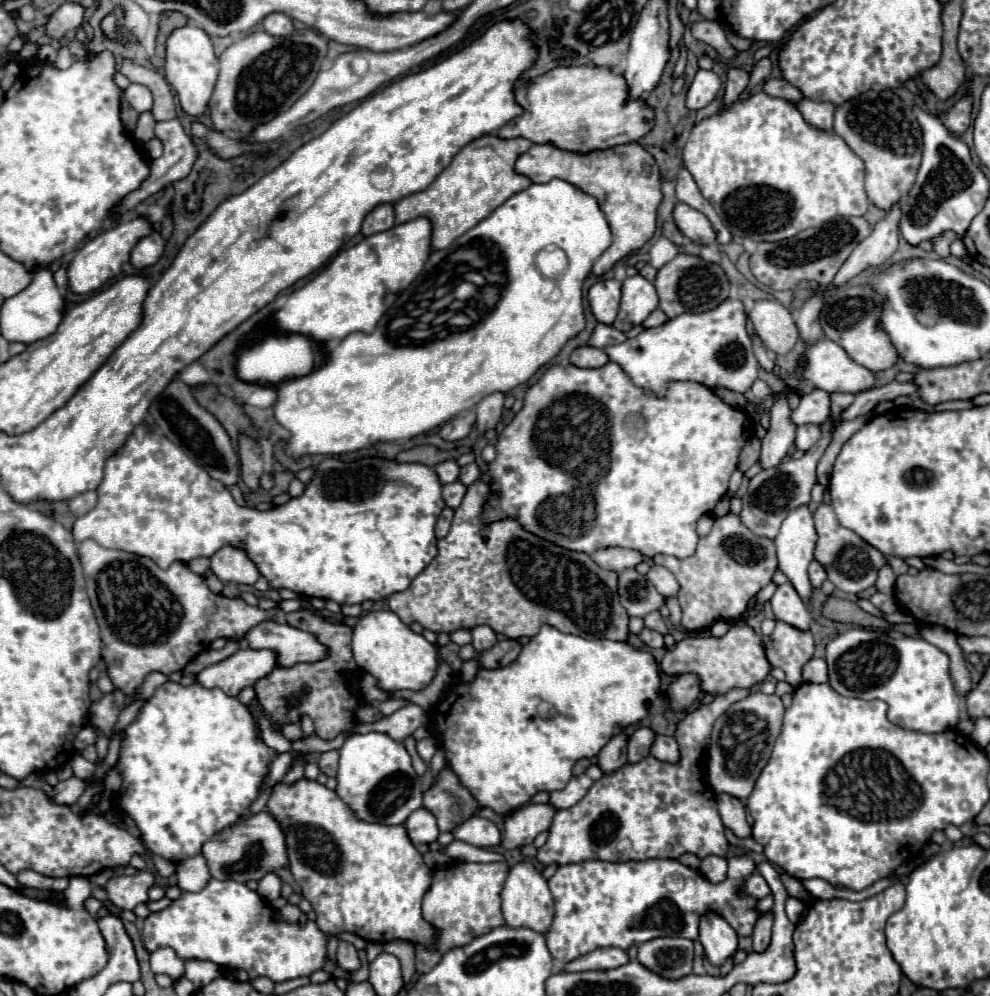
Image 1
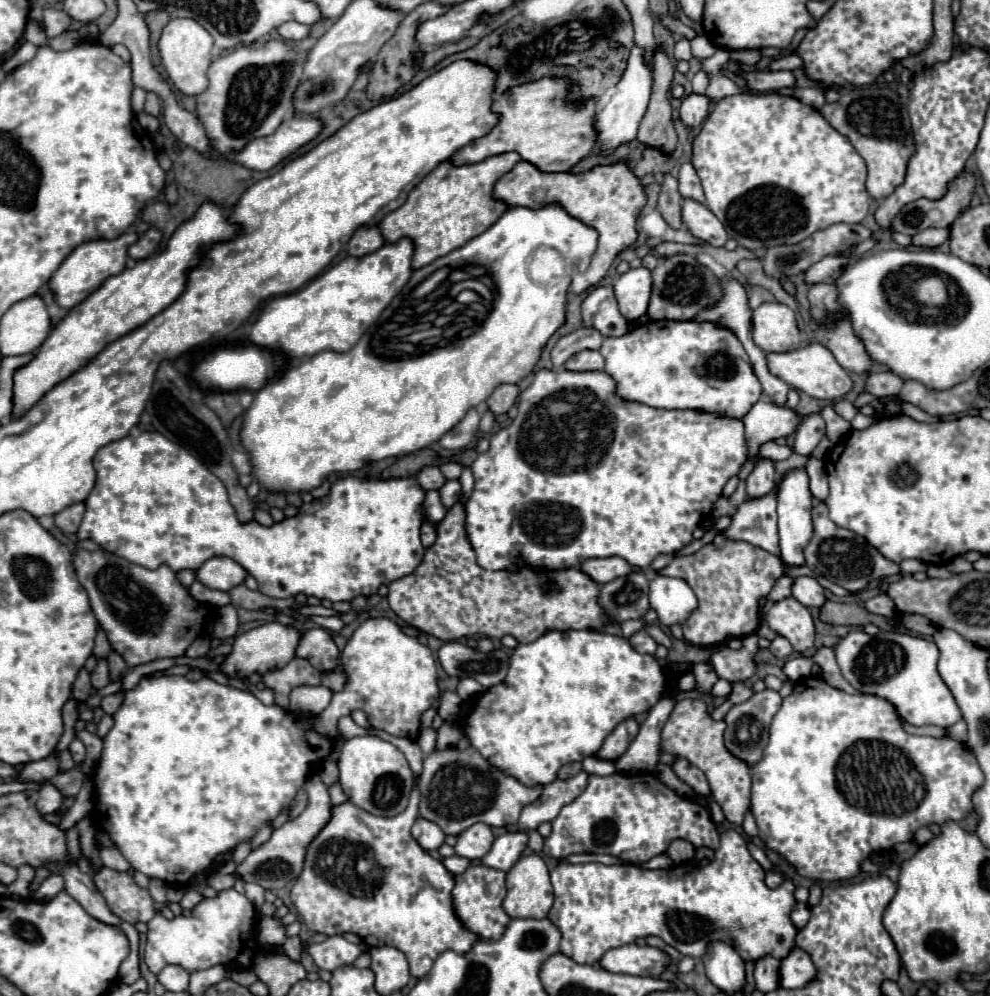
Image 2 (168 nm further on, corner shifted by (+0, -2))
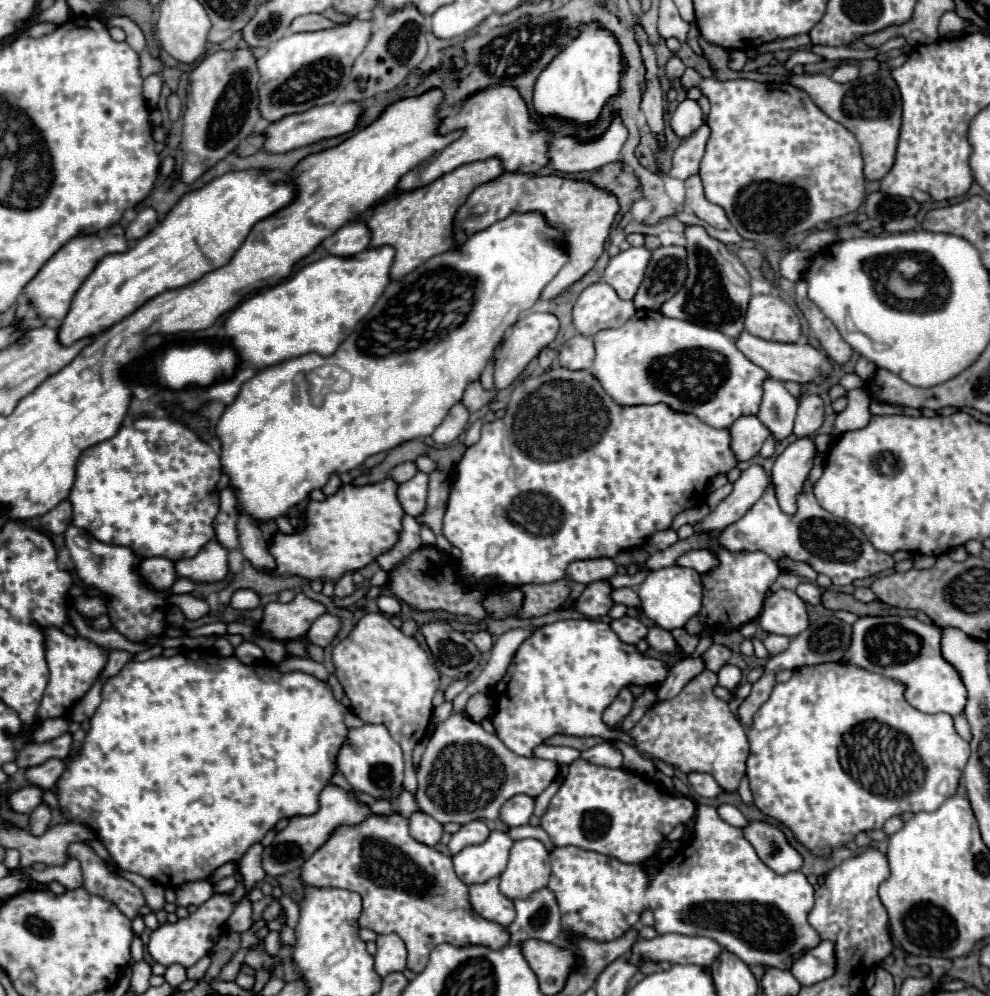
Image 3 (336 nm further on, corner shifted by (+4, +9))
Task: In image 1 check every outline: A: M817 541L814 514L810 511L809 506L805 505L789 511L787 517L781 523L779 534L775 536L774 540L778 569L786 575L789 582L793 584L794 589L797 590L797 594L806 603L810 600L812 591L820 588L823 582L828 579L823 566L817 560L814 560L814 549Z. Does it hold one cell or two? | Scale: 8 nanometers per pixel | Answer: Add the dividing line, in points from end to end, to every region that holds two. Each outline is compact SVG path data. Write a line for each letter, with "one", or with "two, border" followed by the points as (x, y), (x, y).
A: two, border (813, 559), (808, 565), (807, 574), (808, 580), (814, 588)

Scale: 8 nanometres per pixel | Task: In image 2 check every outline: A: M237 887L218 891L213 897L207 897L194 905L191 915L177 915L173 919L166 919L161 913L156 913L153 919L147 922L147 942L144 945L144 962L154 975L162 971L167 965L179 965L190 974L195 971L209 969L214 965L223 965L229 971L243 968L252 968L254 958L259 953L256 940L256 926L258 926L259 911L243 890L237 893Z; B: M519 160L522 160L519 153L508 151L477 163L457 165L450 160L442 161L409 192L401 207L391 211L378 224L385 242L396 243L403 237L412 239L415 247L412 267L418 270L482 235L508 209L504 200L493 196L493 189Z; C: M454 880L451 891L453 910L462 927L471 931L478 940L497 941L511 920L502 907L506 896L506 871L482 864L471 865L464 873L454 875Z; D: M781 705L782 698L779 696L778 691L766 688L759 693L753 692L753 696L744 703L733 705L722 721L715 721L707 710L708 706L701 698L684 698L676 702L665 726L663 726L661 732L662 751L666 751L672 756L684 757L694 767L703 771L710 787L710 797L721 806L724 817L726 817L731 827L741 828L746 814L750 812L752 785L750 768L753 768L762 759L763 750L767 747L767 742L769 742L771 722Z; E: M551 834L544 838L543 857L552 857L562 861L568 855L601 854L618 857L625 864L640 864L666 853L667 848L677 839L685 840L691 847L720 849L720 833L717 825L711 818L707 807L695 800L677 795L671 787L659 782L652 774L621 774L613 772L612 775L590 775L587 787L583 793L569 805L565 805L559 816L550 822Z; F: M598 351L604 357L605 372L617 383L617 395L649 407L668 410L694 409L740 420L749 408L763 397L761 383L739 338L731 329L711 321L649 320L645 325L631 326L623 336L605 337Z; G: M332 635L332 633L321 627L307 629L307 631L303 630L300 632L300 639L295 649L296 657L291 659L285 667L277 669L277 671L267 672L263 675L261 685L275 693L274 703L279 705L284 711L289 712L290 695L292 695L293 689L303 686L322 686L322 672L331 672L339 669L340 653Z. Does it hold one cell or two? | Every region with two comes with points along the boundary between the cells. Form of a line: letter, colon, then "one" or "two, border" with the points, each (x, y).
A: one
B: one
C: one
D: two, border (722, 719), (725, 726), (722, 733), (724, 747), (734, 757), (739, 758), (750, 767)
E: one
F: one
G: two, border (296, 657), (307, 659), (321, 672)

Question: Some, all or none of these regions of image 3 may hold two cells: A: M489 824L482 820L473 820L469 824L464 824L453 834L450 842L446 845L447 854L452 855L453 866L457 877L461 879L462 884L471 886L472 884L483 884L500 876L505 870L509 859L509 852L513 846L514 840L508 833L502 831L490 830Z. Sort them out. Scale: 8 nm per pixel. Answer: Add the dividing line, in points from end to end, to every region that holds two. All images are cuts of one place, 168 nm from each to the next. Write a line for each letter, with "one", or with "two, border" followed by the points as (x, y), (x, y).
A: two, border (492, 831), (481, 843), (467, 845), (452, 856)

